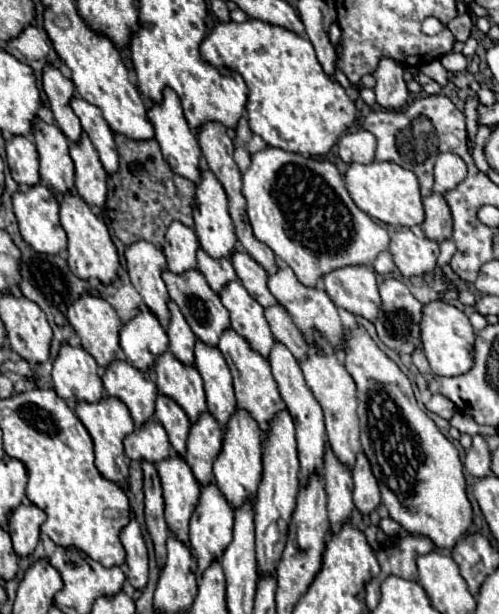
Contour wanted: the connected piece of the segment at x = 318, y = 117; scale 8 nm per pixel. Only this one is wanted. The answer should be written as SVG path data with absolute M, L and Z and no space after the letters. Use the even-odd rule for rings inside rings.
M246 19L244 23L234 23L234 21L218 23L212 29L212 33L204 37L200 45L200 55L206 63L214 67L228 67L244 77L250 91L248 107L246 107L250 129L256 135L260 135L270 147L280 147L292 153L326 155L336 145L342 131L350 127L352 121L356 119L354 101L348 99L346 91L336 81L326 77L326 73L322 73L314 47L306 37L300 37L294 31L288 31L278 25L270 25L260 19Z

